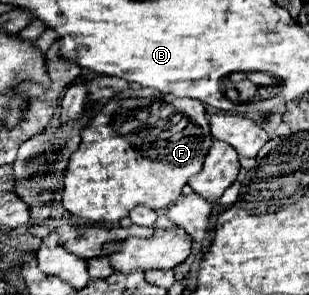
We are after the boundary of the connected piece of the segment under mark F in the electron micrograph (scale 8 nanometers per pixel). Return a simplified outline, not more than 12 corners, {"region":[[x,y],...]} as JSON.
{"region":[[120,91],[84,127],[62,205],[114,225],[210,203],[240,173],[200,101]]}

